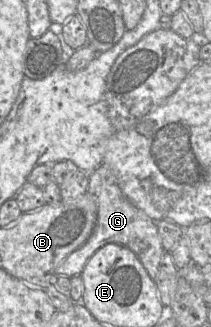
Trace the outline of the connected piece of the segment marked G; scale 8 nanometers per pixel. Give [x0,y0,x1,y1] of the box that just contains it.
[57,164,165,280]

